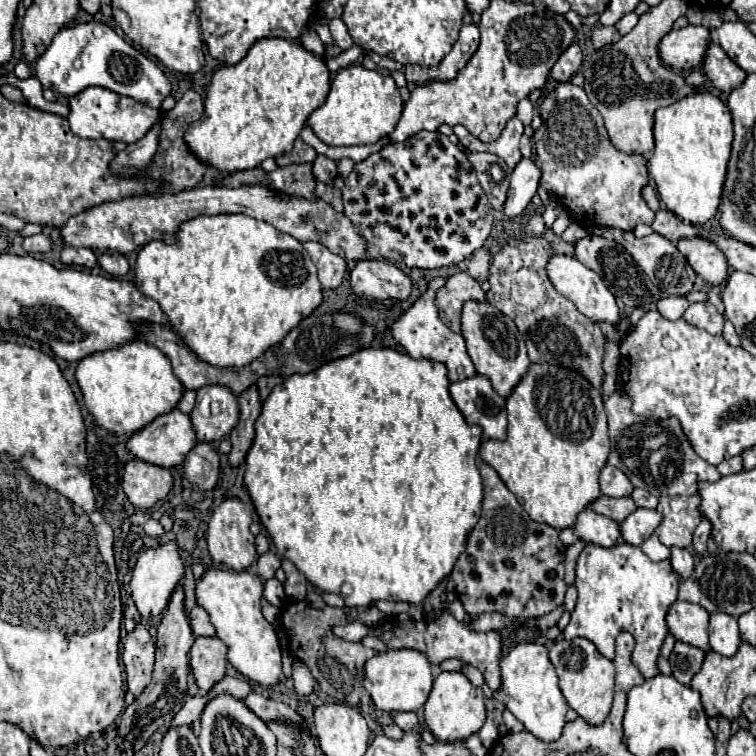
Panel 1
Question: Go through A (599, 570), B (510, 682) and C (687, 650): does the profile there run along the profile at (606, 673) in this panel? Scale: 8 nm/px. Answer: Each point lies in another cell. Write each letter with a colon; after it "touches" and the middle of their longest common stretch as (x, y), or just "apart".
A: touches (593, 644)
B: touches (557, 678)
C: apart

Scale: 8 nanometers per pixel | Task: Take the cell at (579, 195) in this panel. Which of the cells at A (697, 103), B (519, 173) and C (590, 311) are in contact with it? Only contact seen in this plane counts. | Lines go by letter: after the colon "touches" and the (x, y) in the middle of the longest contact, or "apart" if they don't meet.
A: touches (647, 170)
B: touches (539, 170)
C: apart

